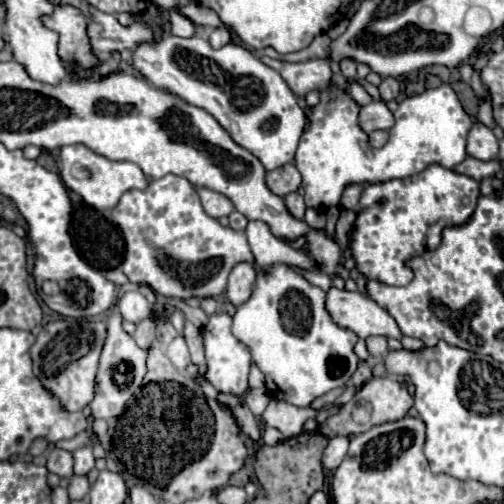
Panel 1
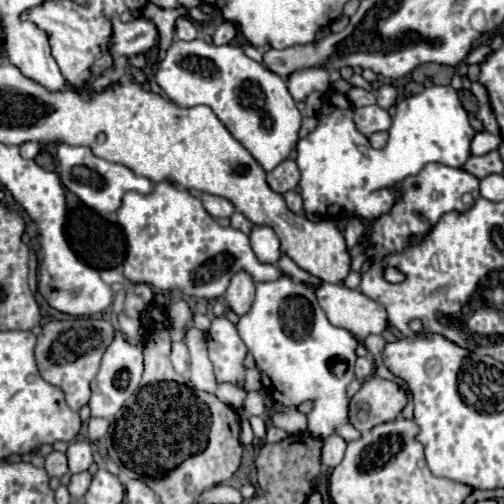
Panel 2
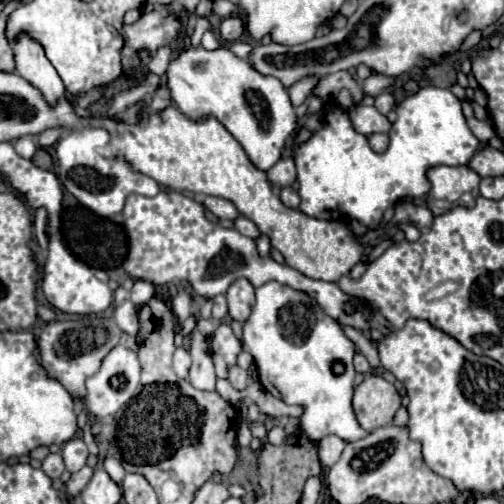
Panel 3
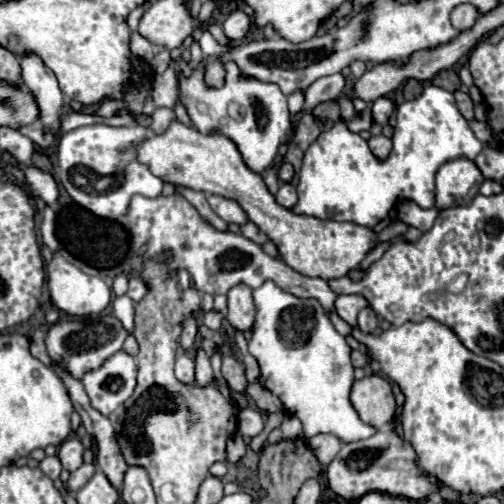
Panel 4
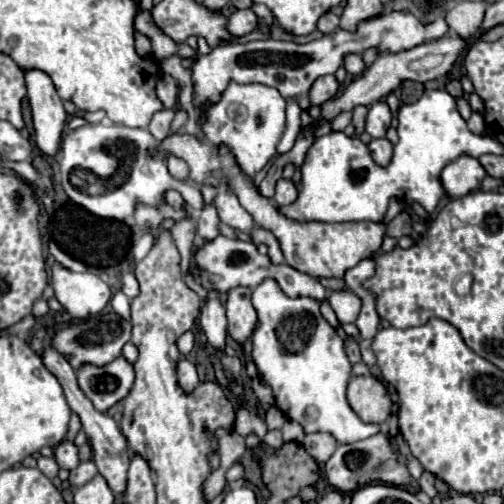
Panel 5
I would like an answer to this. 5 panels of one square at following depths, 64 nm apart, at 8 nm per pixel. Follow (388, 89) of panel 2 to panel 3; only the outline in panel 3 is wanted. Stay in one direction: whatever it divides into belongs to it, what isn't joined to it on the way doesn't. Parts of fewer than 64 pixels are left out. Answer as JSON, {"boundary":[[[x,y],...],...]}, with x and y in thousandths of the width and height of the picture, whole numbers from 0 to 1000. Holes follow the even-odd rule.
{"boundary":[[[758,183],[754,190],[746,190],[746,206],[742,206],[758,226],[770,226],[782,214],[782,190],[774,183]]]}

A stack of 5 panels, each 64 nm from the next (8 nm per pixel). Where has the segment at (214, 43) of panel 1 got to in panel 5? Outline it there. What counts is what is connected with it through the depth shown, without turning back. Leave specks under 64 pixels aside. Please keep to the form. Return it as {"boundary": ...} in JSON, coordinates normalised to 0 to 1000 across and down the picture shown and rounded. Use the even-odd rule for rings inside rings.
{"boundary":[[[464,20],[456,28],[456,36],[452,36],[448,56],[452,56],[452,63],[460,71],[480,75],[480,71],[496,67],[508,56],[508,44],[512,44],[512,36],[504,32],[500,20]]]}

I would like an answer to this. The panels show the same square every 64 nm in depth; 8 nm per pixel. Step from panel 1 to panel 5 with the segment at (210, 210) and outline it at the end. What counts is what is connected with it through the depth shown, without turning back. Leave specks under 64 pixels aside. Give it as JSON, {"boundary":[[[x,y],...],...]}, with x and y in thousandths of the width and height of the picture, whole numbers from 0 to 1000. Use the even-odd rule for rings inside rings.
{"boundary":[[[448,377],[433,381],[429,393],[425,393],[425,413],[433,417],[433,429],[444,444],[468,452],[468,456],[480,456],[480,460],[496,460],[504,452],[504,437],[500,429],[476,409],[472,393]]]}

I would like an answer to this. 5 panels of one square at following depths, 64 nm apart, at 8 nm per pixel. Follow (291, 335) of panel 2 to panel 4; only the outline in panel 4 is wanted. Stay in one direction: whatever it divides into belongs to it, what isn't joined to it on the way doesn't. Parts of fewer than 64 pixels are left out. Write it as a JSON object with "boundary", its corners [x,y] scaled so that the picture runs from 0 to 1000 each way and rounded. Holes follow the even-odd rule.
{"boundary":[[[540,556],[524,560],[516,571],[504,575],[504,603],[508,603],[508,635],[496,651],[496,675],[492,675],[492,698],[512,714],[516,726],[516,762],[544,778],[563,810],[595,829],[603,845],[603,865],[619,869],[627,861],[663,861],[679,877],[706,877],[718,869],[738,865],[746,853],[730,849],[722,841],[706,813],[694,802],[694,774],[702,762],[702,726],[694,722],[694,698],[687,671],[675,667],[655,639],[651,623],[627,595],[603,595],[591,591],[556,567],[548,567]]]}

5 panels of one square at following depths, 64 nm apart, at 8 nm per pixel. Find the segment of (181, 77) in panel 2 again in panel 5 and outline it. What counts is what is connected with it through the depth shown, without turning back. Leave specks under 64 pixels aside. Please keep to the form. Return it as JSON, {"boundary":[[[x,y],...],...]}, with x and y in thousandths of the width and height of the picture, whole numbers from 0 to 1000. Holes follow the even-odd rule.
{"boundary":[[[456,163],[433,202],[393,218],[401,222],[397,258],[405,274],[417,286],[452,286],[488,349],[508,349],[548,310],[548,290],[567,258],[567,198],[548,175]]]}

